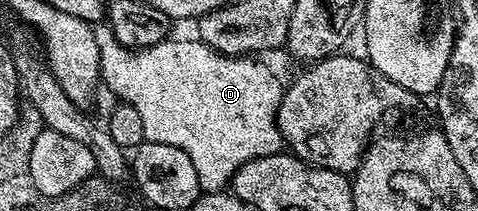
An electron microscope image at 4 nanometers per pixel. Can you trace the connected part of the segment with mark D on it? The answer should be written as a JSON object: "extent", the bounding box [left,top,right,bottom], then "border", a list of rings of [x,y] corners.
{"extent":[95,29,282,193],"border":[[[103,29],[95,32],[96,45],[98,47],[98,57],[100,58],[100,78],[103,86],[111,94],[116,95],[120,100],[128,103],[132,107],[134,113],[138,113],[142,121],[142,129],[144,130],[144,138],[150,143],[161,143],[162,145],[174,145],[178,149],[182,149],[182,153],[186,153],[188,162],[192,165],[192,171],[198,177],[201,188],[208,193],[216,193],[221,190],[220,187],[229,182],[232,174],[239,169],[246,161],[257,159],[259,155],[273,154],[274,147],[272,142],[277,142],[278,132],[276,129],[276,111],[280,108],[280,100],[282,98],[282,83],[272,76],[272,71],[268,67],[263,67],[257,60],[252,57],[229,57],[221,55],[218,51],[213,51],[205,43],[192,39],[172,39],[165,38],[164,42],[156,43],[152,47],[142,47],[139,49],[129,49],[122,47],[120,42],[113,37],[111,30]]]}

